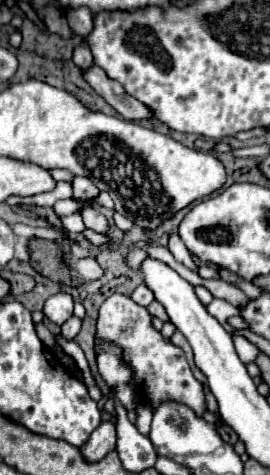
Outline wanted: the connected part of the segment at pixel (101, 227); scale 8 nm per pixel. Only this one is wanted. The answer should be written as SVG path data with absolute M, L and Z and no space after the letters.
M94 208L82 210L82 218L84 218L84 224L90 230L94 230L94 232L104 232L106 230L106 218L100 212L96 212Z

